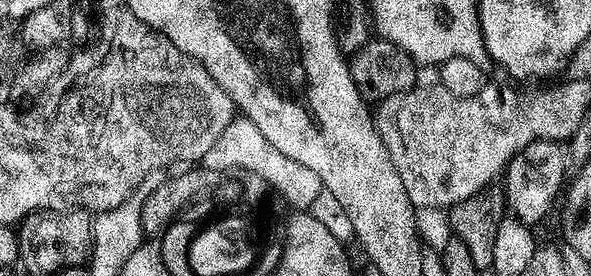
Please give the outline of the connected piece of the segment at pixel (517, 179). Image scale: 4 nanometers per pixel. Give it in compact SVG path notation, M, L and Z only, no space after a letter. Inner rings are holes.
M533 141L514 154L504 170L504 192L509 212L529 227L544 220L549 215L554 200L556 205L567 184L566 161L568 162L568 149L561 141Z

